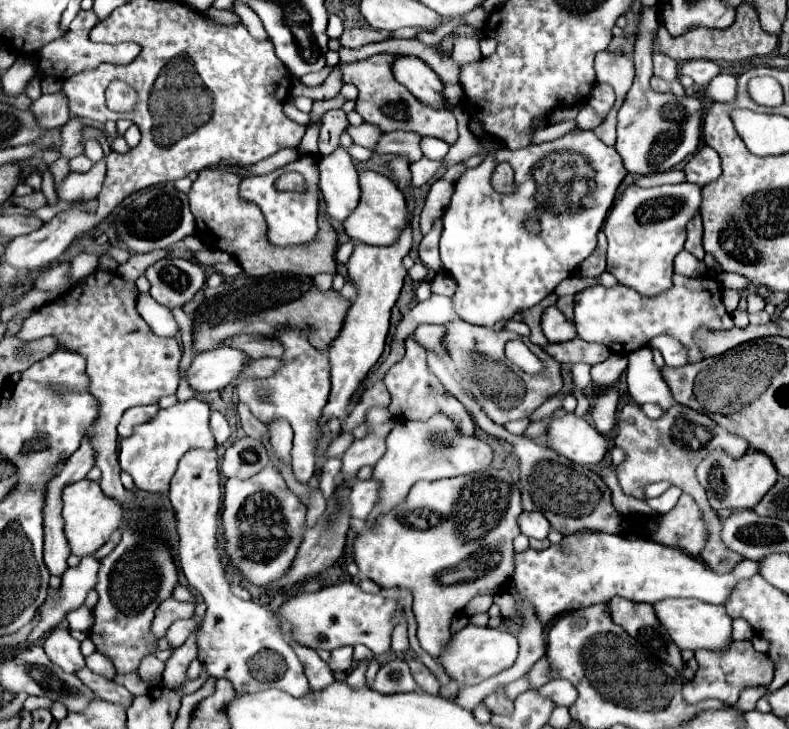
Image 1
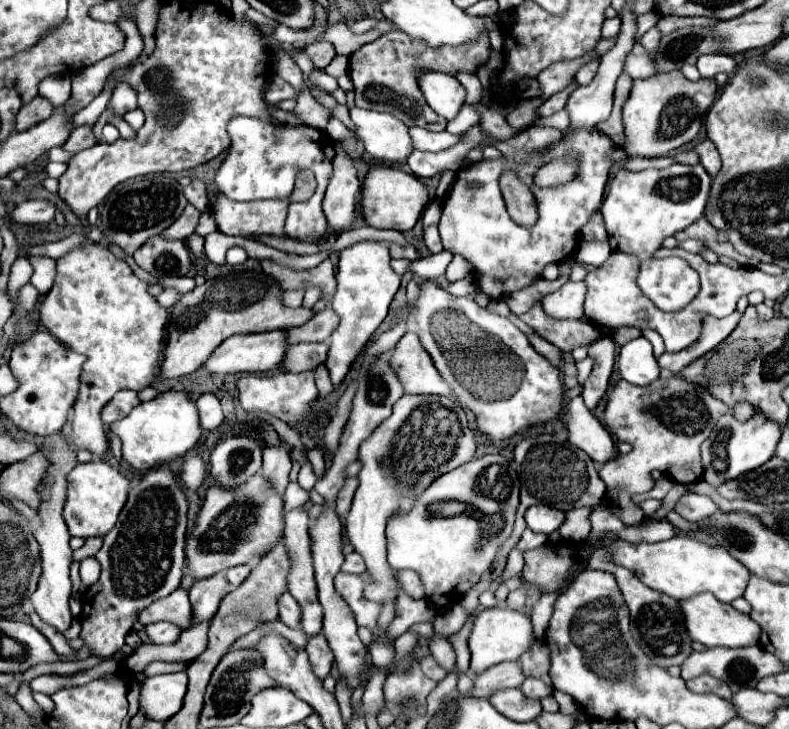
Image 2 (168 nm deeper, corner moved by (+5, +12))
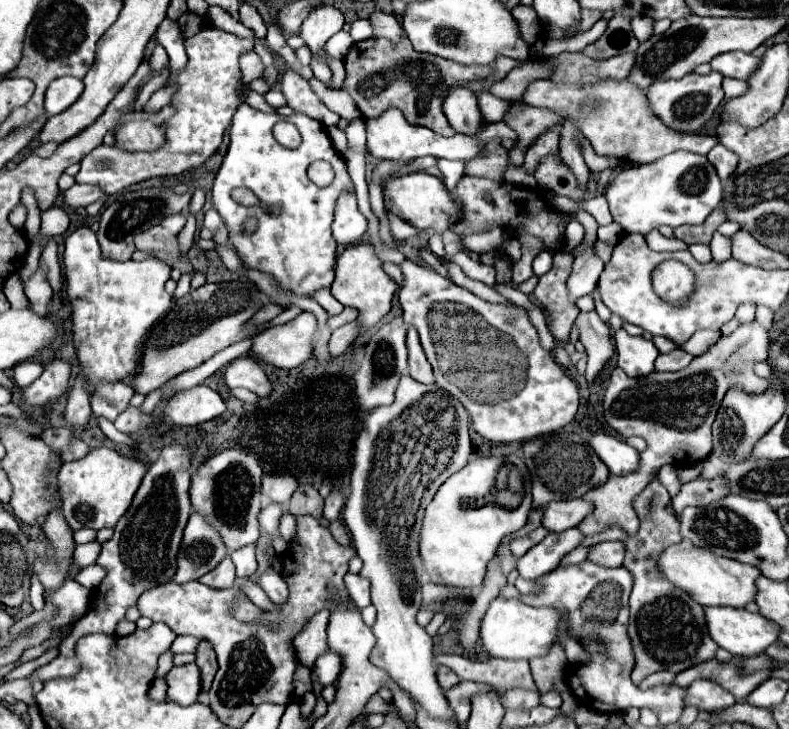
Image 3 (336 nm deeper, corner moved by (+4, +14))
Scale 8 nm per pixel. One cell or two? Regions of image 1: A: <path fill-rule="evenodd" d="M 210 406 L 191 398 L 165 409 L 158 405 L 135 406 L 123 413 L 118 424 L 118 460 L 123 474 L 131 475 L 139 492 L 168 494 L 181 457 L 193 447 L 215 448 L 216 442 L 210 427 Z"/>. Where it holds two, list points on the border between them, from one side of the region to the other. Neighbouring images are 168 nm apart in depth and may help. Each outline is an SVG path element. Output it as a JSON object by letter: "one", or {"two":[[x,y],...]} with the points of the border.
{"A":{"two":[[160,409],[148,422],[141,423],[130,435],[119,438]]}}

